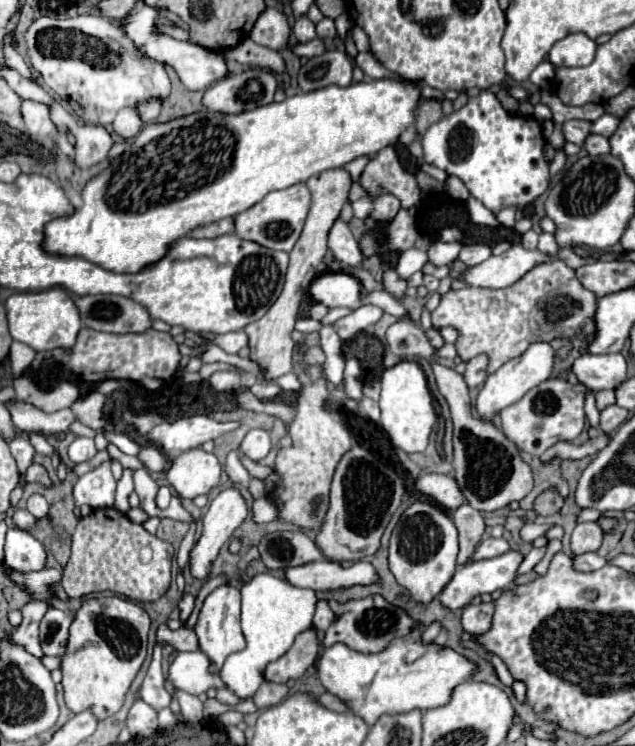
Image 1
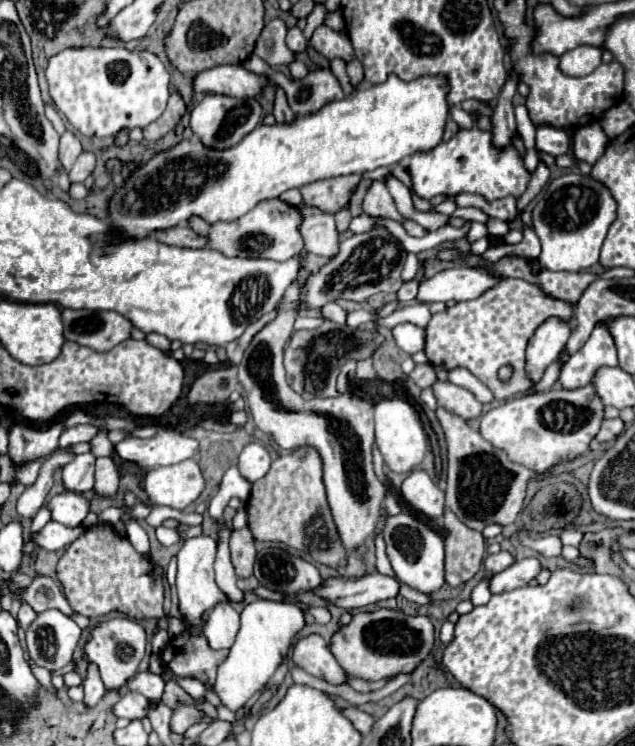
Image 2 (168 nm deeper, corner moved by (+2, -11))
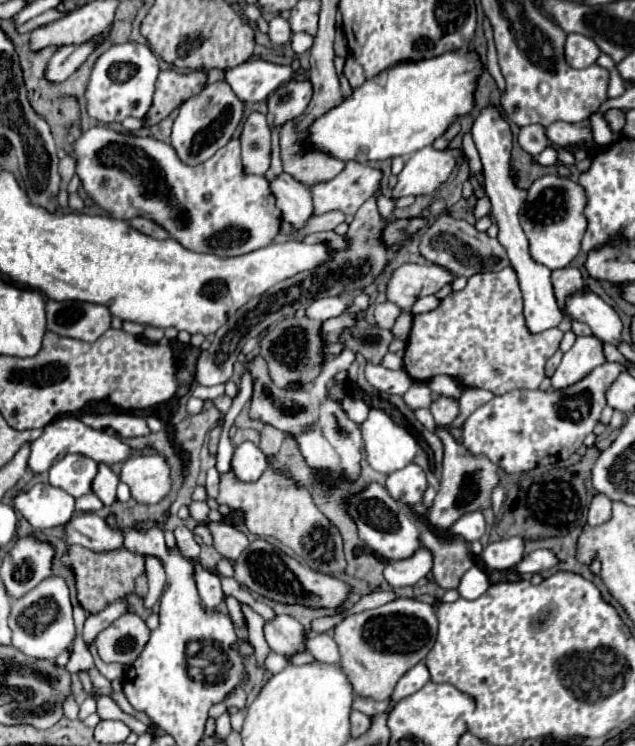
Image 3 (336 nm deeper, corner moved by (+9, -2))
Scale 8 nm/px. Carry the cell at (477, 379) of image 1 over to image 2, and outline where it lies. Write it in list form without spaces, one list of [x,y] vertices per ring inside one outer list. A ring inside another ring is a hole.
[[[436,380],[432,384],[432,392],[434,392],[440,408],[444,408],[464,420],[472,420],[482,414],[482,404],[468,390],[464,390],[460,386]]]

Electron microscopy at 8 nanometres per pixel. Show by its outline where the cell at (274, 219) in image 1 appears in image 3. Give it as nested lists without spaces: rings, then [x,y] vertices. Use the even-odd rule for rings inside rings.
[[[93,127],[75,141],[77,175],[83,181],[87,195],[109,211],[115,219],[129,221],[133,217],[147,217],[159,223],[185,249],[197,253],[215,253],[221,257],[243,255],[273,243],[281,231],[281,211],[275,205],[269,183],[263,175],[245,175],[241,171],[239,139],[231,139],[209,161],[189,167],[181,163],[171,145],[151,137],[131,137],[115,133],[109,127]]]

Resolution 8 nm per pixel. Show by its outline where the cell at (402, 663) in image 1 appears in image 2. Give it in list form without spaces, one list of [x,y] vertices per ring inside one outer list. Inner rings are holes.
[[[318,634],[300,638],[294,644],[292,662],[294,662],[294,666],[306,670],[312,676],[328,680],[330,684],[346,682],[346,672],[340,668],[340,664],[332,656],[330,648],[326,646],[324,638]]]

